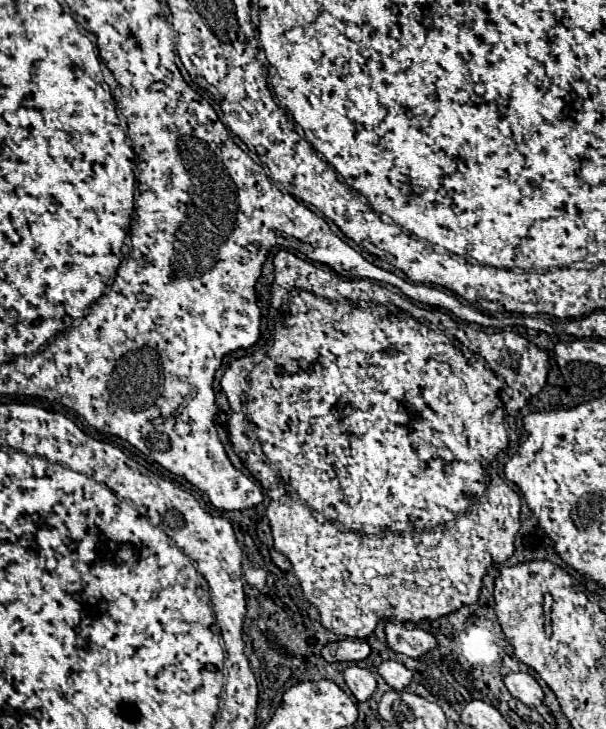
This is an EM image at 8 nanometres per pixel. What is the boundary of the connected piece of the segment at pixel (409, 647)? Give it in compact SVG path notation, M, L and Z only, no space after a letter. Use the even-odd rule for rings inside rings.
M387 620L385 636L387 636L387 646L393 652L399 652L411 658L421 658L423 654L439 646L437 636L431 630L405 628L403 622L395 622L395 620Z

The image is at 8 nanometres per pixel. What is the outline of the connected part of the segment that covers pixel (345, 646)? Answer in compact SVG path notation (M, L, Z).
M351 638L325 644L321 650L327 662L359 662L359 660L365 660L369 652L371 648L365 640L351 640Z

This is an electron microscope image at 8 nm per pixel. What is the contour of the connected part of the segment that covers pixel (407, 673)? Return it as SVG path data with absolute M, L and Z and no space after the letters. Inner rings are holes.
M385 660L379 664L377 672L381 674L381 678L393 688L393 690L403 690L409 682L411 682L411 670L407 670L403 664L393 662L393 660Z

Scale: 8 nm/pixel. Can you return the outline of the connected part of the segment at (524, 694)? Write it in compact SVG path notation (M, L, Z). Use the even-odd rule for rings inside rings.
M513 672L513 674L505 676L503 680L505 680L505 686L511 692L511 696L521 700L525 706L537 708L537 706L543 704L543 690L531 674Z

